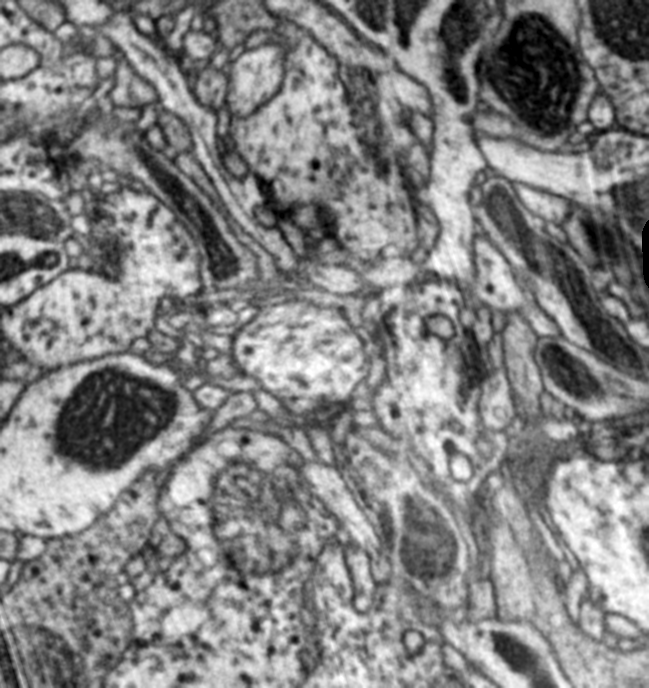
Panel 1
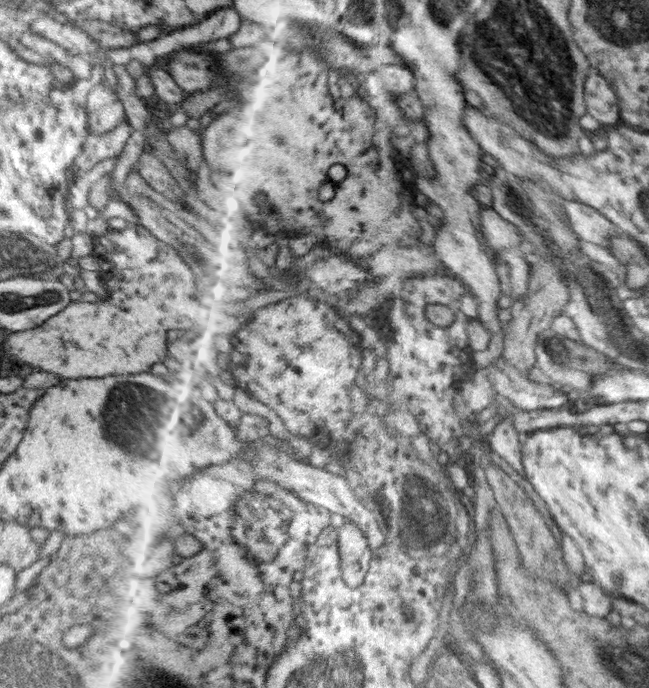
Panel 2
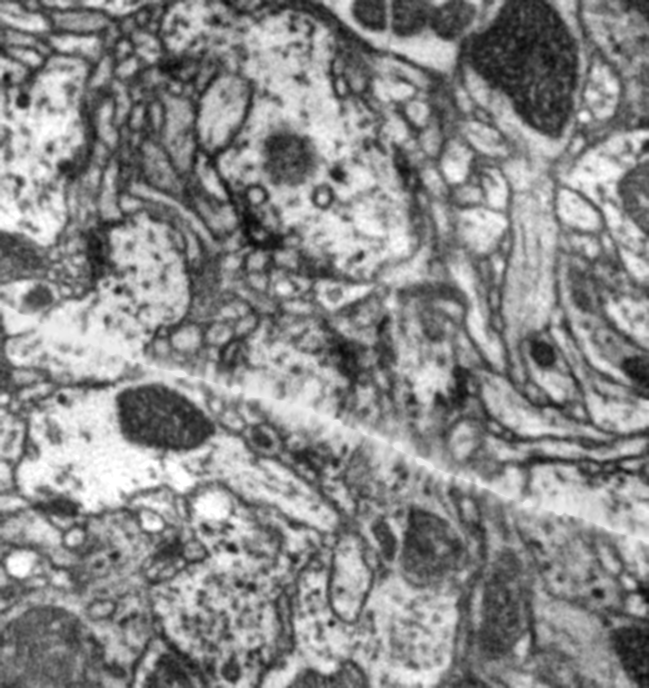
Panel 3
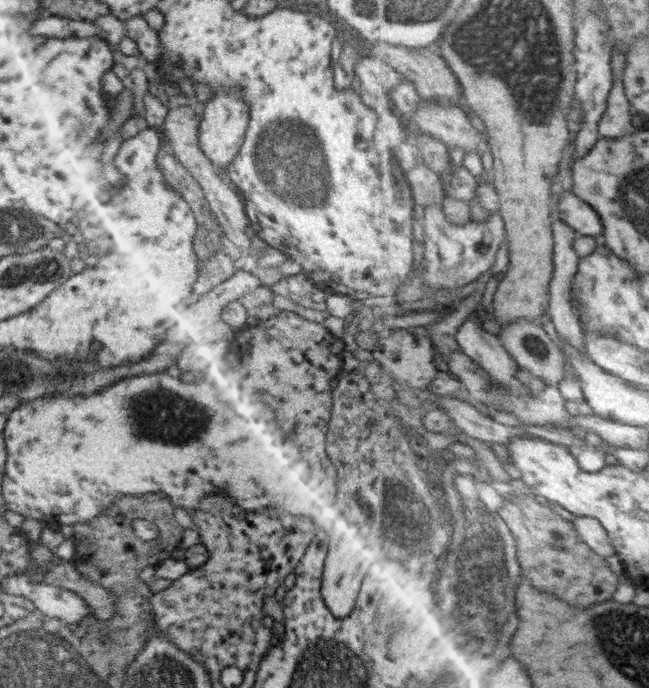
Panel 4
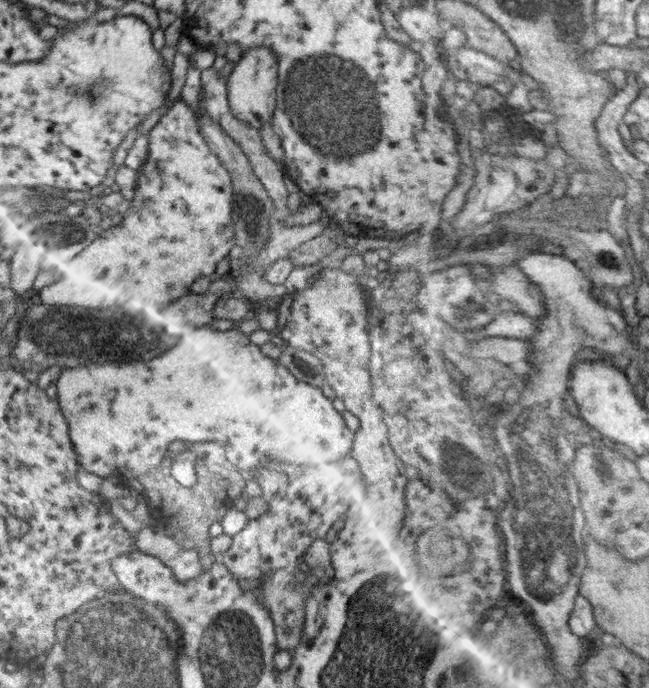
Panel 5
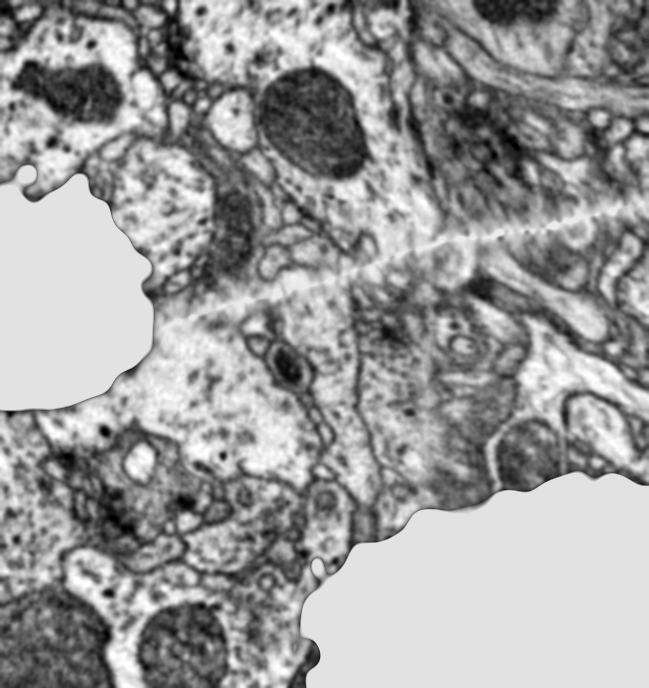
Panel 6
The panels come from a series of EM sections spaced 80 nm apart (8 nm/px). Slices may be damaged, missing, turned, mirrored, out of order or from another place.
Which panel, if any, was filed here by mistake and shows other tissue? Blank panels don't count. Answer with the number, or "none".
none

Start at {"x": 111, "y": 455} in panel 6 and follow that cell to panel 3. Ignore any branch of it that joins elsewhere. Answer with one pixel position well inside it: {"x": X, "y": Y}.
{"x": 46, "y": 671}

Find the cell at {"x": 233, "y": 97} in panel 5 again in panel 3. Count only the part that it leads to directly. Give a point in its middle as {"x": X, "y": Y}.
{"x": 220, "y": 111}

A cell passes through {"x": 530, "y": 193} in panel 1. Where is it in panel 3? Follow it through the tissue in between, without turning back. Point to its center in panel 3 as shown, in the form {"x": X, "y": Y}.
{"x": 573, "y": 210}

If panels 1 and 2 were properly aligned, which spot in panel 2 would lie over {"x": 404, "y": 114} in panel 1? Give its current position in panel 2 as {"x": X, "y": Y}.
{"x": 394, "y": 103}

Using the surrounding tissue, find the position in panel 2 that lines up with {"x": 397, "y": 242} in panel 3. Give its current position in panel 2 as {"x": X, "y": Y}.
{"x": 400, "y": 234}

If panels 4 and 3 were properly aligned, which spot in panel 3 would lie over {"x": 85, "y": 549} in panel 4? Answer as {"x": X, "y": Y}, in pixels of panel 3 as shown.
{"x": 98, "y": 534}

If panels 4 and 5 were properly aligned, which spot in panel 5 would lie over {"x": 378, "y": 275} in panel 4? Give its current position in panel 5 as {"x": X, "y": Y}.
{"x": 416, "y": 205}

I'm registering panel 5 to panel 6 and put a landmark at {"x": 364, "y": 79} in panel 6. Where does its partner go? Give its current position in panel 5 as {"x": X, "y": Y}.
{"x": 393, "y": 72}

